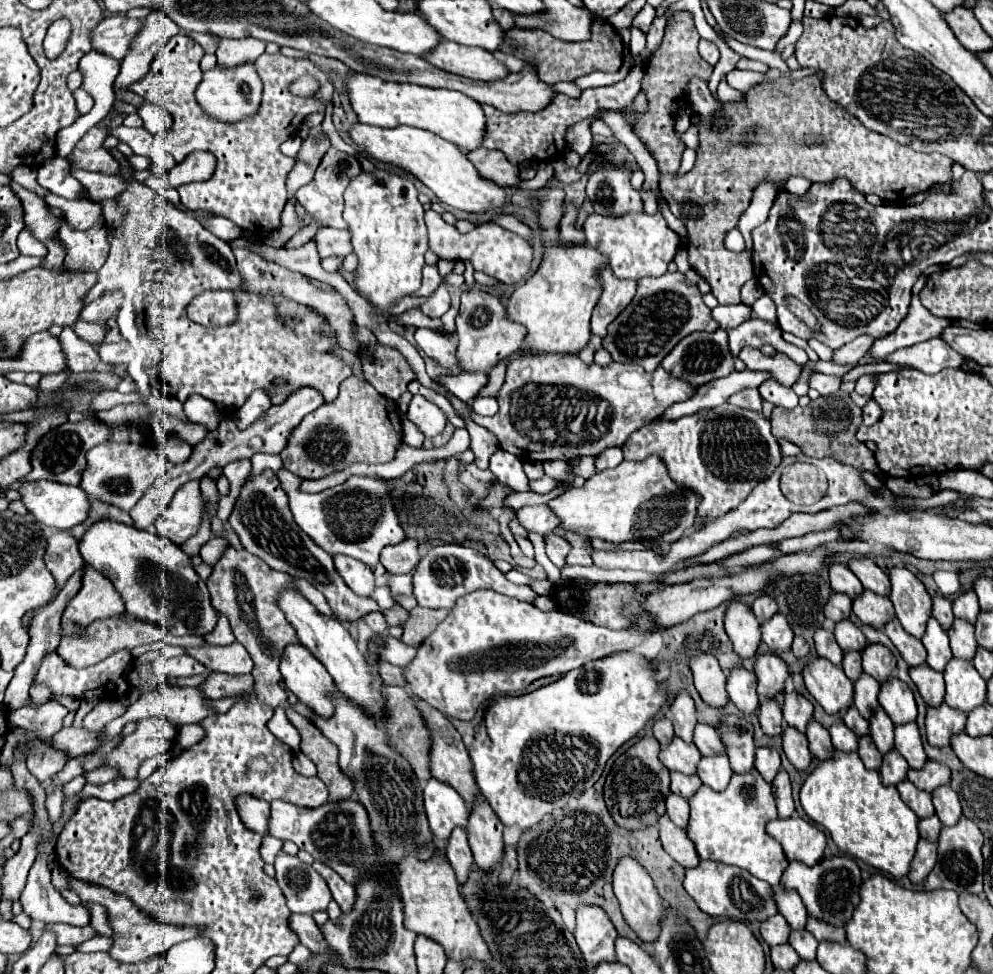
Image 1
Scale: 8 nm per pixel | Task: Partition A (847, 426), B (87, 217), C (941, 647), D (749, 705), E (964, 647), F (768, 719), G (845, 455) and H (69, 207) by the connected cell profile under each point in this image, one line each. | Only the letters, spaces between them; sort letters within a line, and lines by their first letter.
A G
B H
C
D
E
F

